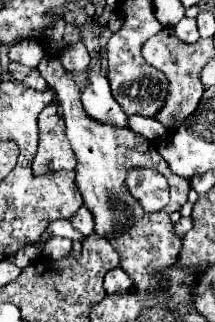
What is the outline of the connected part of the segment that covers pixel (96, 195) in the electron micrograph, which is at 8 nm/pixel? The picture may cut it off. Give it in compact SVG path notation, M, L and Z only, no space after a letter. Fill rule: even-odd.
M42 59L36 67L40 75L48 81L48 85L56 93L56 101L62 109L62 117L66 121L66 137L76 153L76 185L82 193L84 205L94 215L94 231L102 237L108 237L120 255L120 267L132 277L134 287L140 291L152 291L162 287L164 281L152 277L158 269L170 267L180 253L180 237L172 233L172 223L168 219L170 213L178 211L188 201L190 181L174 175L168 169L168 163L160 157L154 141L138 135L126 127L114 127L108 123L98 123L90 115L86 115L84 107L80 107L80 89L58 61ZM132 167L150 167L162 173L170 185L169 203L156 213L146 213L140 203L130 195L126 187L126 171Z

